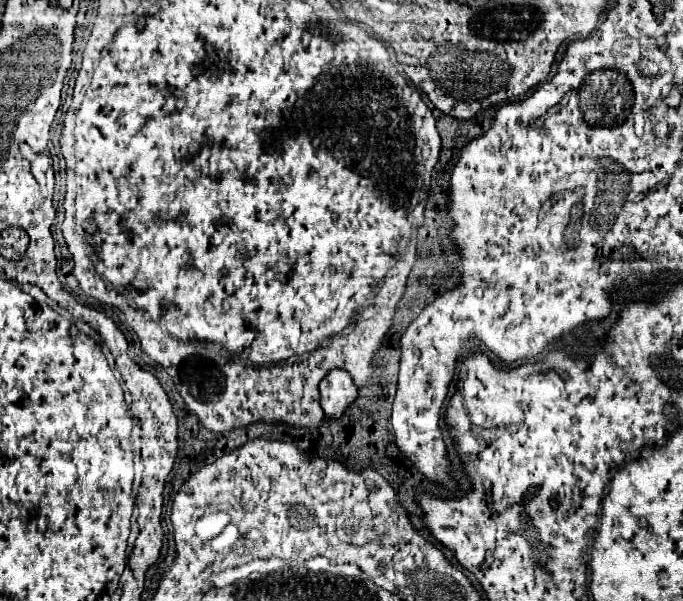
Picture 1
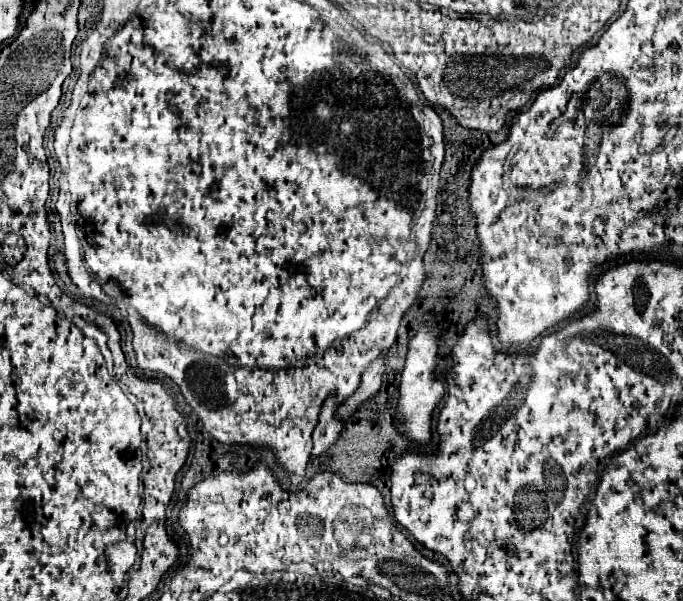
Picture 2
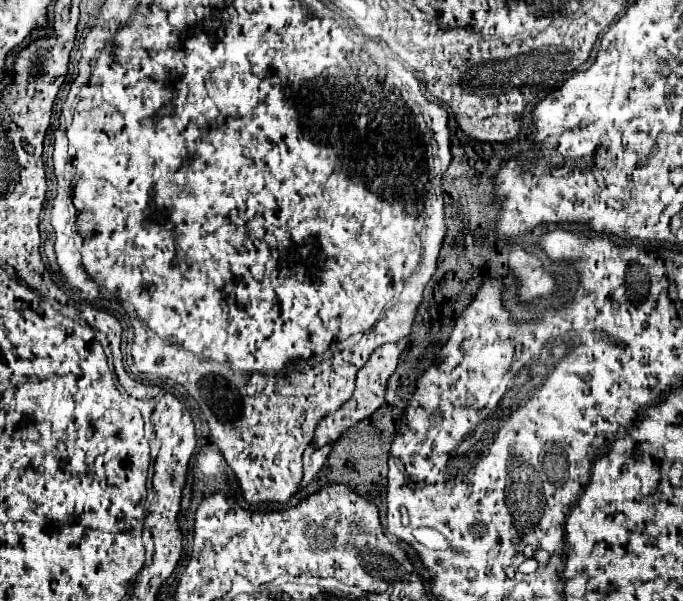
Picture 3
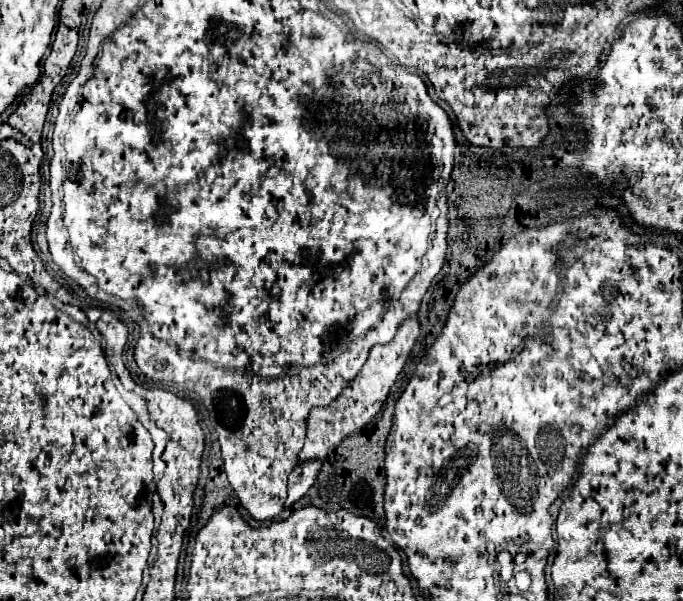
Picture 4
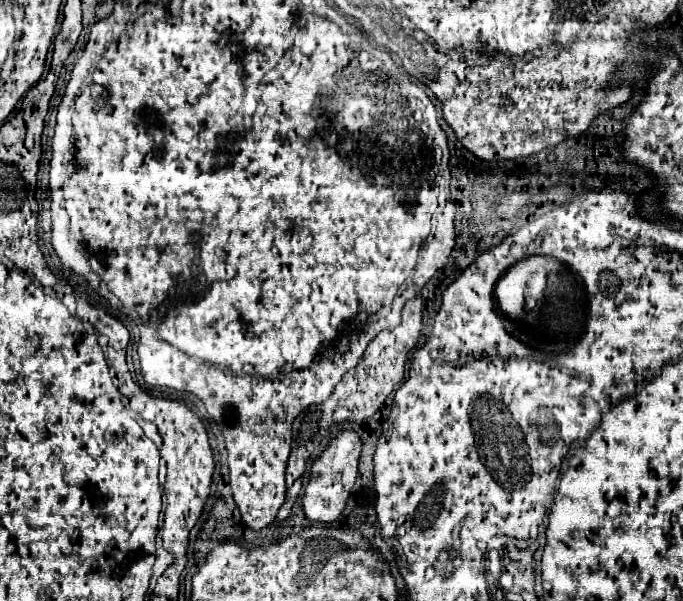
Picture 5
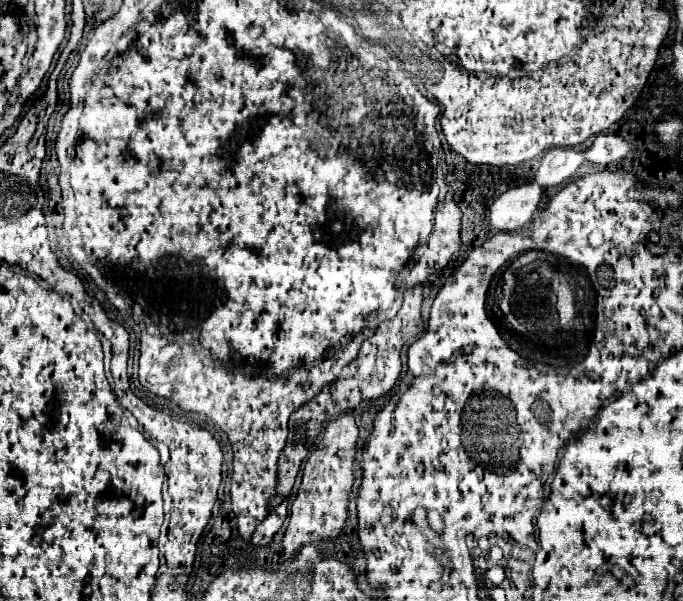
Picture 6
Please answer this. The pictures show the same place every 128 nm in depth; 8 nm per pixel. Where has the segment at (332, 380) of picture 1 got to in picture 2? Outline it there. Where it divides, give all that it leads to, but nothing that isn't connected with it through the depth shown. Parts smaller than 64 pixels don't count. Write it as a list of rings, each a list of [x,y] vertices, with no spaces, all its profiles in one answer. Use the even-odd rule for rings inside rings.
[[[328,398],[322,412],[320,412],[320,422],[312,432],[314,446],[312,446],[312,456],[310,458],[320,456],[322,452],[326,452],[338,440],[338,434],[342,430],[342,422],[334,416],[336,408],[338,406],[332,402],[332,398]]]

